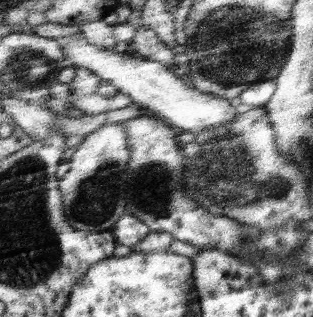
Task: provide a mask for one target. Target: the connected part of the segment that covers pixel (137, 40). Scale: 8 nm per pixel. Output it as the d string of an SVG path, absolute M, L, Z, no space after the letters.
M141 25L136 36L133 36L132 40L129 41L129 52L137 57L147 58L149 61L157 61L172 67L175 58L172 46L167 46L162 40L159 40L153 29L143 26Z

